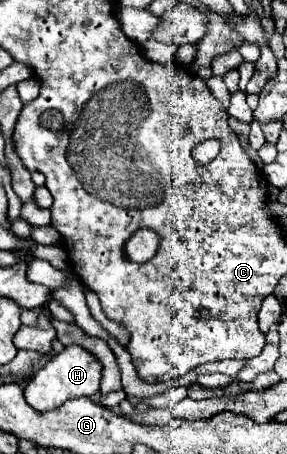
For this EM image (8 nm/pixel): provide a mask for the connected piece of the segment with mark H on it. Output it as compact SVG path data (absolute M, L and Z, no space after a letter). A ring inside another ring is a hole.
M68 346L54 360L50 360L36 376L24 382L24 398L34 410L48 412L70 398L94 396L98 394L100 386L100 370L100 362L96 362L96 358L90 352L86 352L80 346Z

